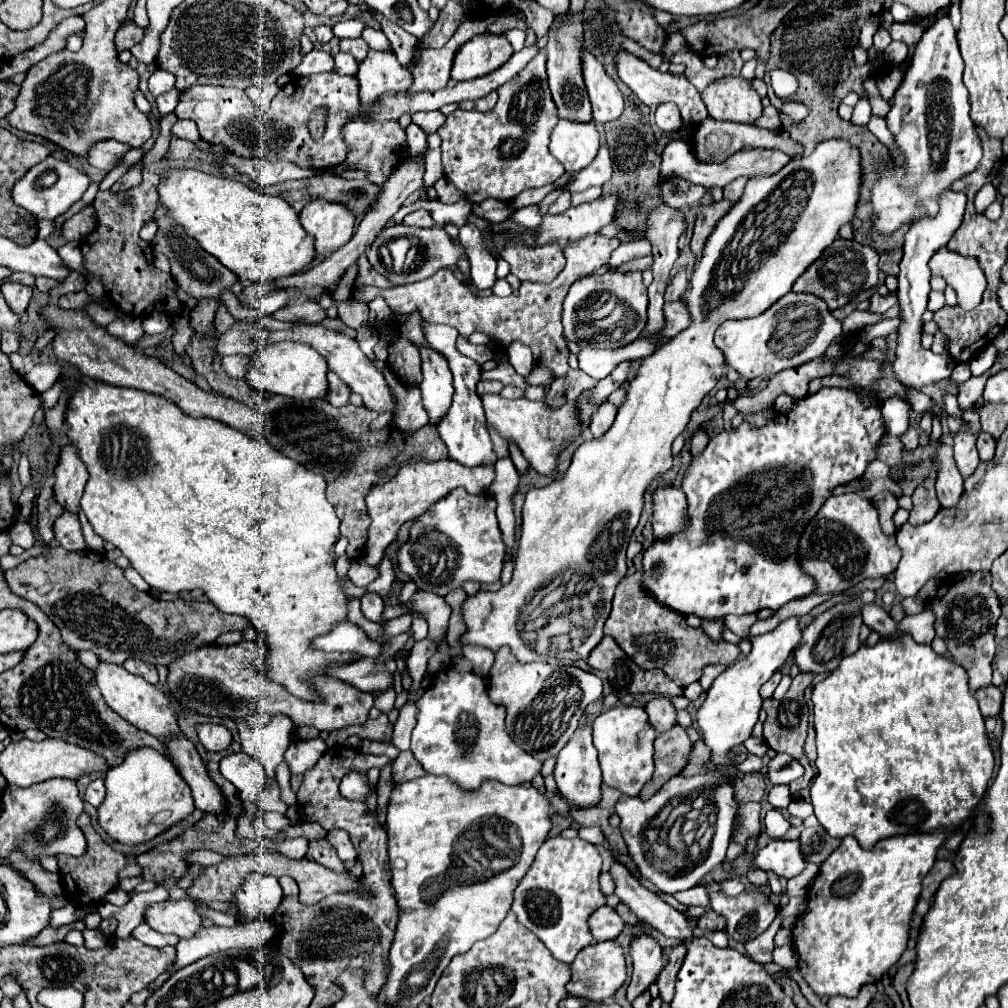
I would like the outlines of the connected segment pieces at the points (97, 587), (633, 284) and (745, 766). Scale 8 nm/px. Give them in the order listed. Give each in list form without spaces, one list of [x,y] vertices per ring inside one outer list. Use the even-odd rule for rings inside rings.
[[[48,545],[46,553],[10,569],[8,585],[16,595],[38,605],[54,621],[70,649],[90,649],[100,661],[118,665],[134,657],[170,667],[178,657],[214,643],[218,635],[250,627],[248,617],[222,613],[212,603],[184,599],[158,601],[150,593],[136,589],[106,555],[92,551],[70,553],[60,545]]]
[[[606,271],[604,275],[590,275],[578,279],[562,305],[562,325],[564,325],[564,337],[574,341],[578,347],[608,347],[608,349],[618,349],[634,339],[640,337],[646,321],[646,307],[648,307],[648,293],[642,283],[640,273],[616,273],[616,271]],[[606,301],[620,301],[630,309],[630,313],[636,313],[634,323],[624,323],[620,327],[610,327],[610,329],[600,329],[598,321],[604,317],[604,303]]]
[[[746,753],[746,761],[744,763],[740,763],[738,765],[738,769],[742,771],[742,773],[748,773],[748,771],[760,771],[760,767],[762,767],[762,759],[760,757],[756,757],[756,755],[752,755],[752,753]]]

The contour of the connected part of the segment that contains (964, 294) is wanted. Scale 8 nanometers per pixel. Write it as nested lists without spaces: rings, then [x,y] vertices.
[[[940,247],[930,259],[932,275],[940,275],[956,291],[958,307],[974,309],[982,301],[986,277],[974,257],[964,257],[948,247]]]

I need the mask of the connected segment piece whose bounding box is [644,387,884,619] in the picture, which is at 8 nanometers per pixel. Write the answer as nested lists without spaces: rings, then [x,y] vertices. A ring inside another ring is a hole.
[[[836,387],[820,389],[818,393],[800,399],[792,407],[790,413],[780,413],[774,421],[770,421],[762,429],[754,429],[748,423],[742,423],[738,429],[732,429],[730,433],[722,431],[722,433],[714,435],[710,439],[710,443],[706,445],[706,449],[702,451],[702,455],[692,459],[692,465],[688,467],[684,481],[682,481],[682,491],[688,497],[690,525],[688,525],[684,537],[674,537],[672,541],[666,541],[666,543],[656,541],[652,547],[648,547],[644,551],[644,587],[652,593],[652,597],[656,597],[656,601],[662,601],[662,605],[676,609],[682,615],[688,615],[688,613],[698,615],[700,619],[722,619],[730,613],[734,613],[734,615],[756,613],[762,607],[770,607],[772,611],[776,611],[780,605],[784,605],[796,597],[804,597],[804,595],[812,593],[814,581],[806,573],[802,573],[802,569],[798,567],[798,561],[796,561],[796,545],[798,545],[800,533],[804,531],[804,525],[820,509],[824,499],[830,495],[830,489],[834,489],[836,485],[844,485],[850,479],[858,479],[864,473],[866,463],[874,459],[874,449],[876,449],[882,435],[884,435],[884,421],[880,415],[880,405],[864,407],[860,403],[860,397],[854,391],[836,389]]]

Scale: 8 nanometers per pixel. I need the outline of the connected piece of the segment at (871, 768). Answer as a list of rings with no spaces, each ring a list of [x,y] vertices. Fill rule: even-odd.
[[[904,635],[902,639],[884,639],[876,643],[874,647],[862,645],[852,657],[844,657],[840,661],[838,669],[832,671],[826,679],[814,685],[814,727],[816,727],[816,747],[818,747],[818,759],[816,769],[818,775],[814,777],[814,783],[810,787],[814,813],[820,821],[820,825],[832,835],[832,837],[846,837],[852,835],[858,839],[862,849],[872,849],[878,841],[894,837],[894,835],[906,835],[906,833],[934,833],[938,829],[952,829],[970,819],[972,811],[982,805],[982,797],[988,789],[988,781],[994,771],[994,755],[986,737],[984,729],[984,717],[978,709],[978,703],[974,695],[968,689],[968,677],[964,669],[954,663],[948,657],[936,655],[930,645],[918,645],[910,635]]]

